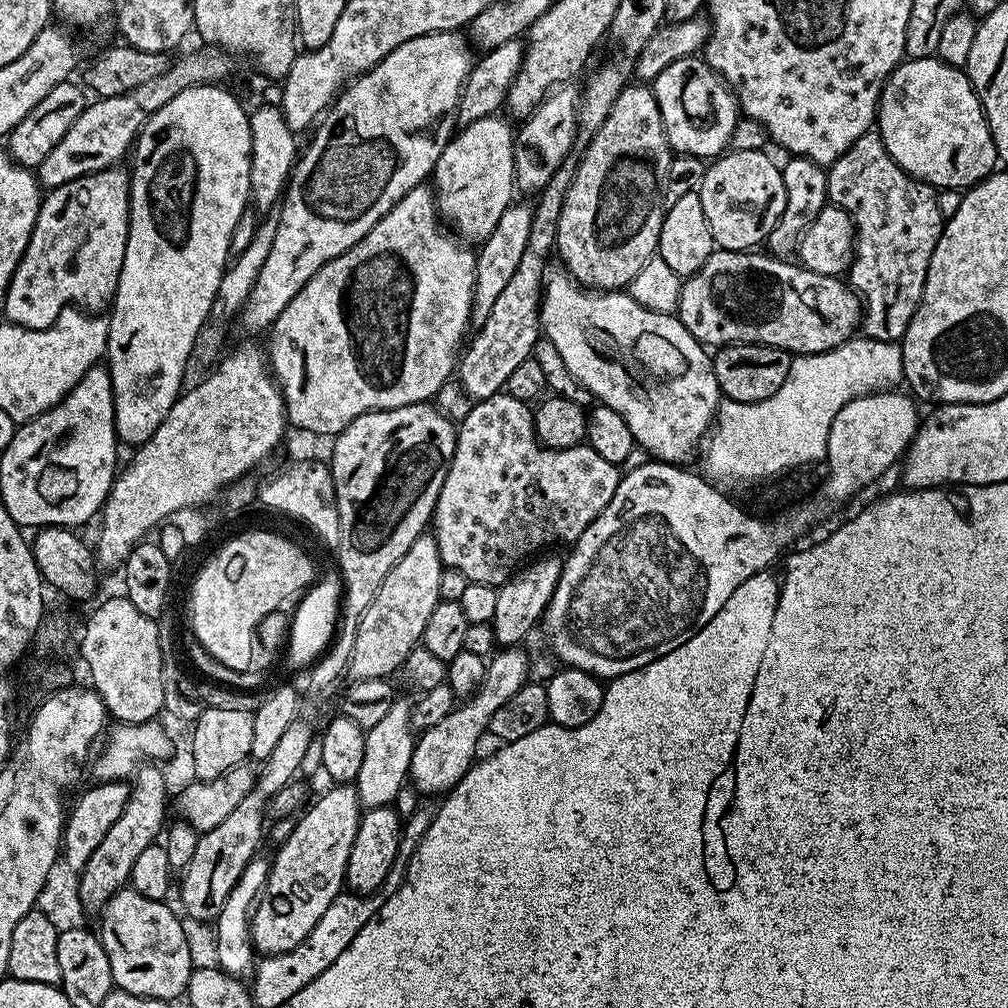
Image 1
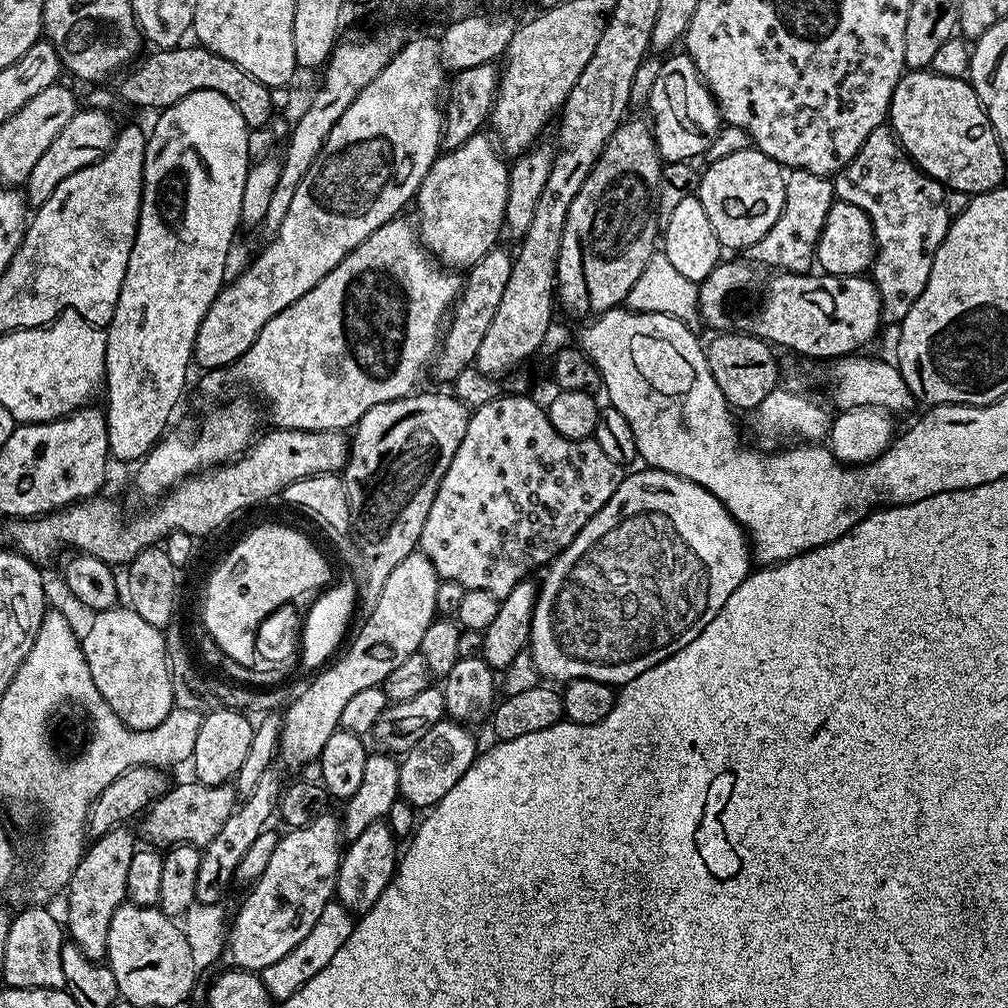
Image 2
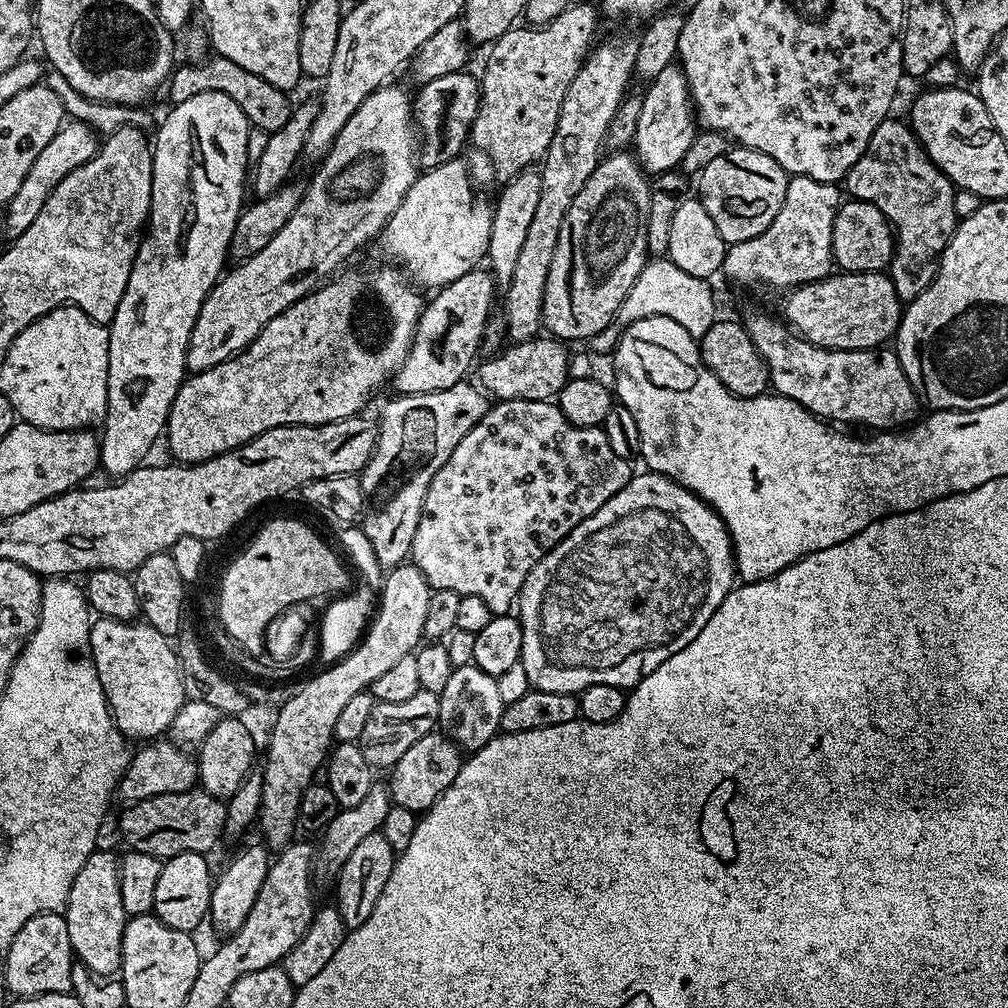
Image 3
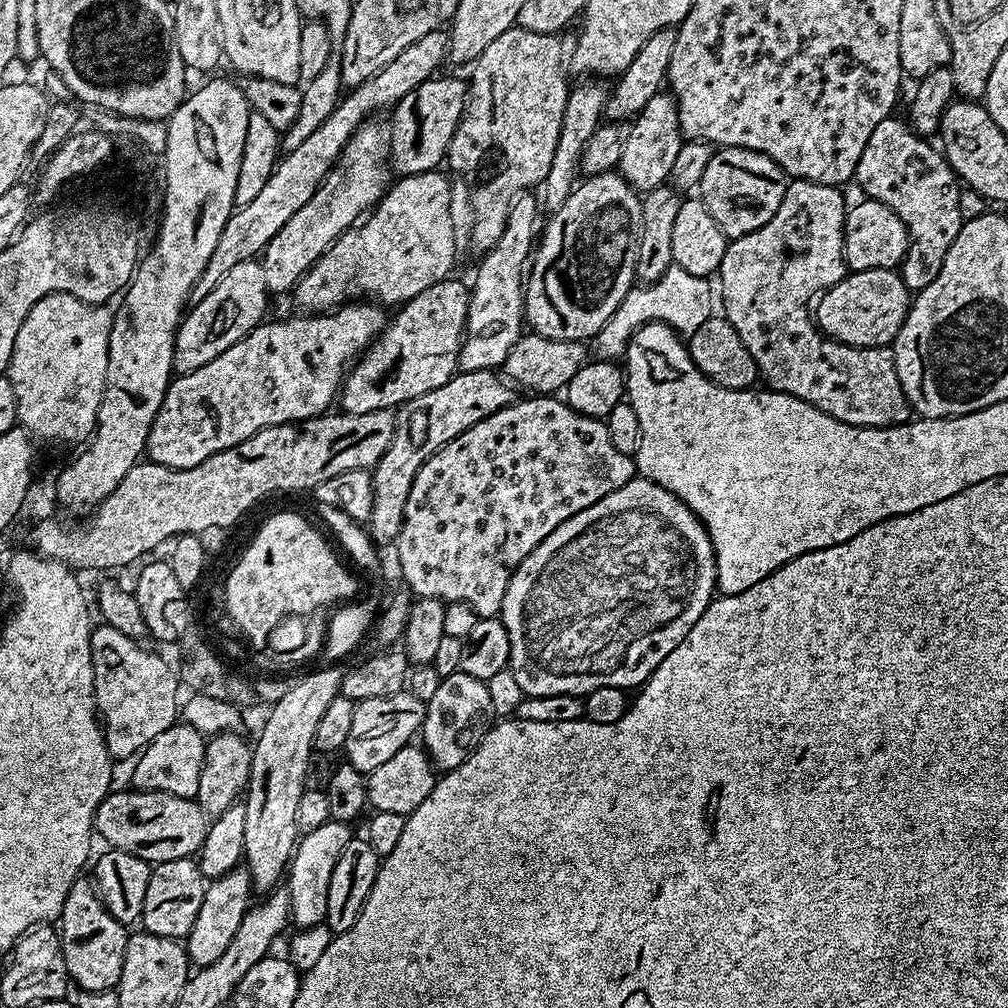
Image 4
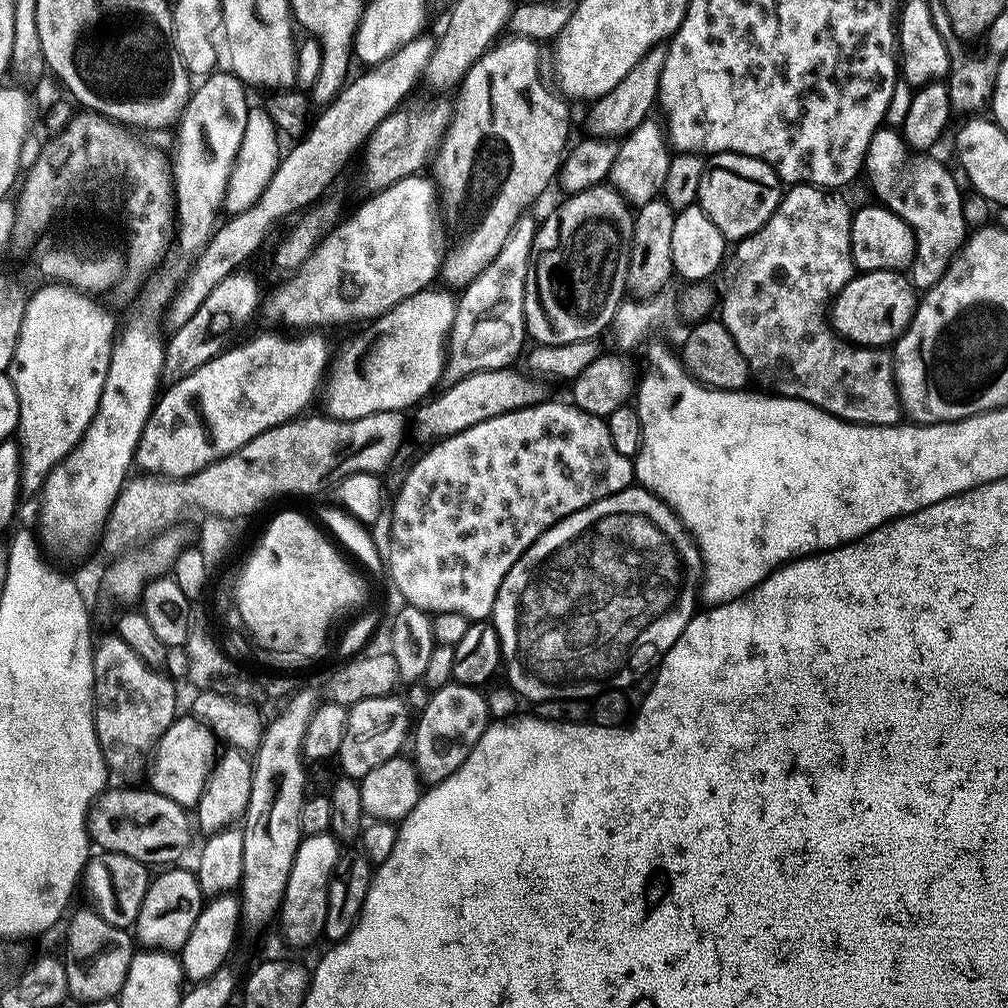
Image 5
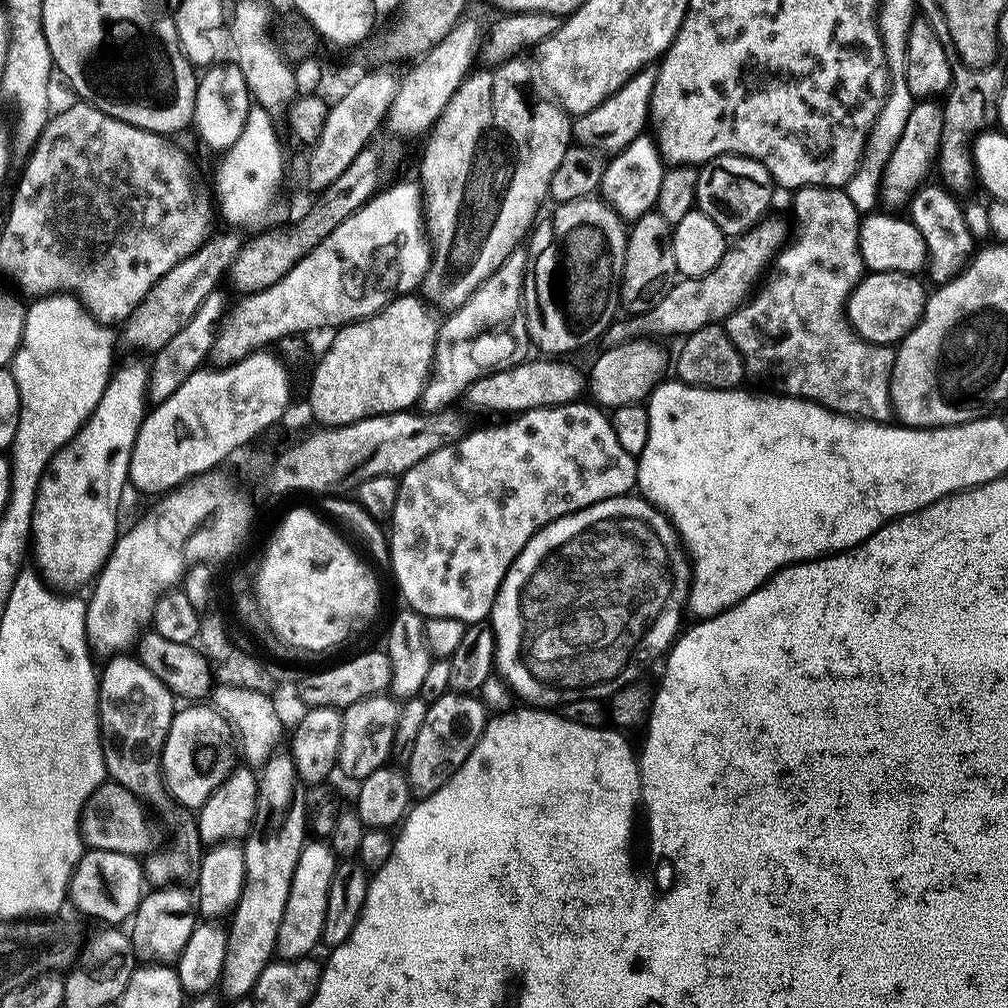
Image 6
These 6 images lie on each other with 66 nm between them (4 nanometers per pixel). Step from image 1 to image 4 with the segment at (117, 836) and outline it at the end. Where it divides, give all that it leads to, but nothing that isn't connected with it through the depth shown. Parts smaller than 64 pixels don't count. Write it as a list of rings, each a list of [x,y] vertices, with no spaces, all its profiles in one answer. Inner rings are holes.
[[[78,878],[74,881],[64,903],[64,910],[58,917],[60,948],[64,952],[69,981],[75,987],[77,984],[80,992],[111,992],[122,978],[130,932],[108,913],[93,881],[84,879]]]

